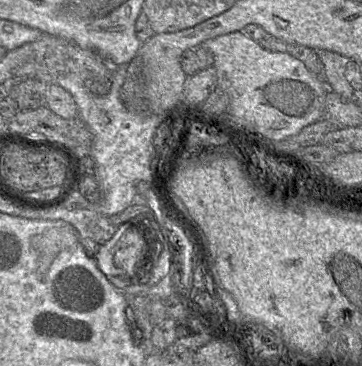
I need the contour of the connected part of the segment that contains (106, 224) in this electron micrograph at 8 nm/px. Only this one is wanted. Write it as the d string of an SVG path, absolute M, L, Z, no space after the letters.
M66 210L66 216L62 216L61 219L53 220L63 220L71 224L77 231L87 255L92 257L94 257L97 254L101 245L106 243L109 239L113 239L113 233L116 228L112 224L110 224L109 217L101 213L98 213L96 210Z

